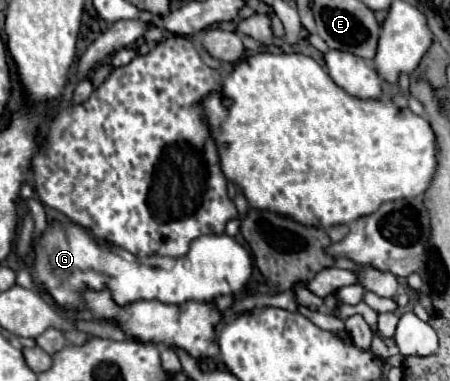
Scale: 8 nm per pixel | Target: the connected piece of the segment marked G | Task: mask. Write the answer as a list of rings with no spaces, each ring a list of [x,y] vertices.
[[[53,222],[51,228],[35,242],[35,262],[31,262],[27,258],[27,266],[31,268],[35,286],[43,284],[47,288],[47,292],[57,300],[57,304],[61,308],[71,306],[77,308],[81,306],[81,290],[87,286],[91,290],[101,290],[103,286],[107,286],[113,292],[113,300],[117,304],[129,304],[135,300],[161,300],[165,304],[183,304],[187,300],[197,300],[197,302],[209,302],[215,300],[223,294],[237,294],[245,288],[245,284],[249,282],[251,274],[253,274],[253,260],[251,254],[245,246],[241,246],[235,238],[227,236],[227,234],[209,234],[209,236],[199,236],[193,244],[187,256],[181,256],[175,260],[175,266],[165,270],[165,268],[153,268],[147,262],[135,258],[135,256],[121,256],[117,252],[109,252],[103,250],[101,246],[97,246],[95,238],[81,226],[77,224],[59,224]]]

